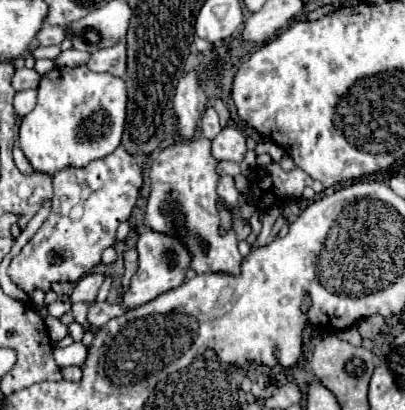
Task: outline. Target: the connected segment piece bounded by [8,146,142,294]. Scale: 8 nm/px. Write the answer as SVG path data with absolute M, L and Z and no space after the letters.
M118 146L108 158L98 158L84 168L68 166L52 176L54 198L52 212L30 242L12 258L10 278L18 288L30 294L34 288L44 292L54 282L78 282L96 264L100 264L102 250L114 246L114 234L120 222L128 220L138 192L142 188L140 160Z

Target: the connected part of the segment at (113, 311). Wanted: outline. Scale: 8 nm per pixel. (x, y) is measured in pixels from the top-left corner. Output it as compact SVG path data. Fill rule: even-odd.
M96 302L90 310L88 310L88 324L92 324L92 326L96 326L96 328L100 328L100 326L104 326L110 318L116 318L116 316L120 316L120 314L124 314L126 310L122 308L122 306L118 306L118 304L108 304L108 302Z

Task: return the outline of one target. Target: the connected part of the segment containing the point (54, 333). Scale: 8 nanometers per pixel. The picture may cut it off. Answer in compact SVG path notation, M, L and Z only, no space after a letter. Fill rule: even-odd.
M46 314L44 322L46 322L46 326L48 326L48 332L50 332L52 340L62 340L64 336L68 336L68 328L66 328L58 318L54 318L54 316Z

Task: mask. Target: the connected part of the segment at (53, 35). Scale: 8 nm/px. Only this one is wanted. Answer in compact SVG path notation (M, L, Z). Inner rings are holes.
M44 24L40 28L40 34L36 34L36 42L50 46L50 44L60 44L64 40L64 28L62 26L52 26L52 24Z

